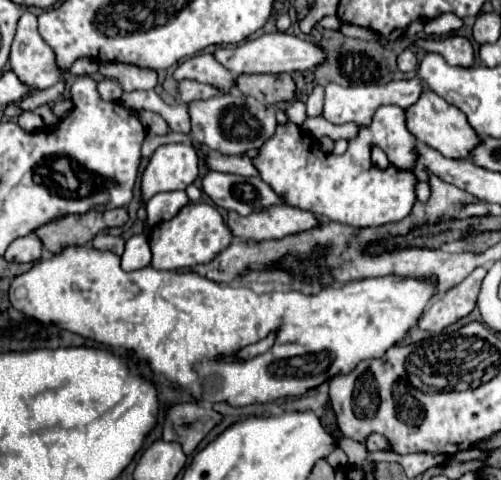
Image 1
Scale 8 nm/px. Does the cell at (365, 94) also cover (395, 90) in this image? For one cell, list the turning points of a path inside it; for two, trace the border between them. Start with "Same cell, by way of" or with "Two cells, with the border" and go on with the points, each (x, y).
Same cell, by way of (366, 93)

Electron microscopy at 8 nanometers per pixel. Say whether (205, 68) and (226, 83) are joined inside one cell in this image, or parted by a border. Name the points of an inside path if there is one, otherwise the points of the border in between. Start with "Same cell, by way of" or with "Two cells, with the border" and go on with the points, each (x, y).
Same cell, by way of (216, 71)

